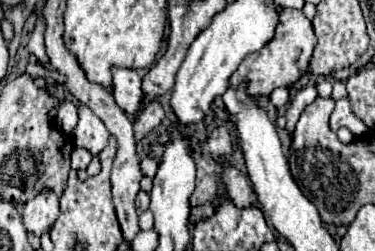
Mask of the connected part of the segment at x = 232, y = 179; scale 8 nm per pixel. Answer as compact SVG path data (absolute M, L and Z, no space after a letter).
M228 168L228 170L224 170L222 180L226 184L226 190L228 190L232 202L238 208L246 208L250 204L250 194L252 194L252 186L250 186L248 178L240 170Z

